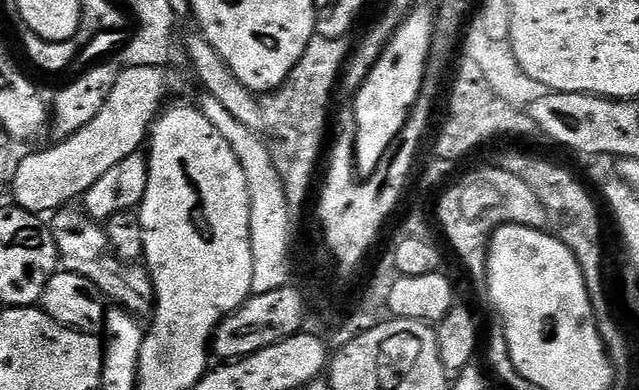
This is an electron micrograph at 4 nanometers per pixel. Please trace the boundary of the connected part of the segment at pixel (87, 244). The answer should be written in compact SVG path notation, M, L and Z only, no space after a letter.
M70 204L62 206L52 215L51 229L61 270L83 276L83 280L91 280L91 284L95 284L95 288L99 288L99 292L105 295L106 299L114 299L116 305L136 314L138 319L152 319L157 297L148 269L133 270L137 268L118 259L100 221L90 218L80 205Z

